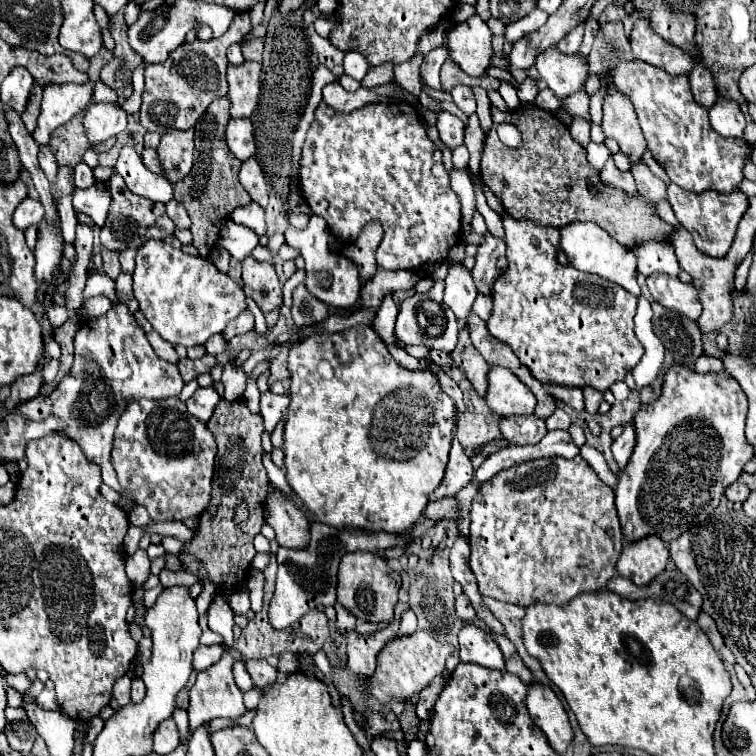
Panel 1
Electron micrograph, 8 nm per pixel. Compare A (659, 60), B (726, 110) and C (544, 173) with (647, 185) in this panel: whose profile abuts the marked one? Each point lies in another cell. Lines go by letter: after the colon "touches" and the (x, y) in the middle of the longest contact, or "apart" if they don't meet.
A: apart
B: apart
C: touches (645, 198)

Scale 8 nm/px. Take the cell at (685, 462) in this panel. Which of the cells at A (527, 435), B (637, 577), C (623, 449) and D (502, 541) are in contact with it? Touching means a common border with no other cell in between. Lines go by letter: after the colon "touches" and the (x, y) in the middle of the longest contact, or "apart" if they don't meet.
A: apart
B: touches (648, 535)
C: touches (633, 445)
D: touches (618, 516)

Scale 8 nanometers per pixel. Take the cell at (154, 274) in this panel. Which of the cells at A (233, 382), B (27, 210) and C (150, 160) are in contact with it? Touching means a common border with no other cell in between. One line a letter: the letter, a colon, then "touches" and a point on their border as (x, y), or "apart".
A: apart
B: apart
C: apart

